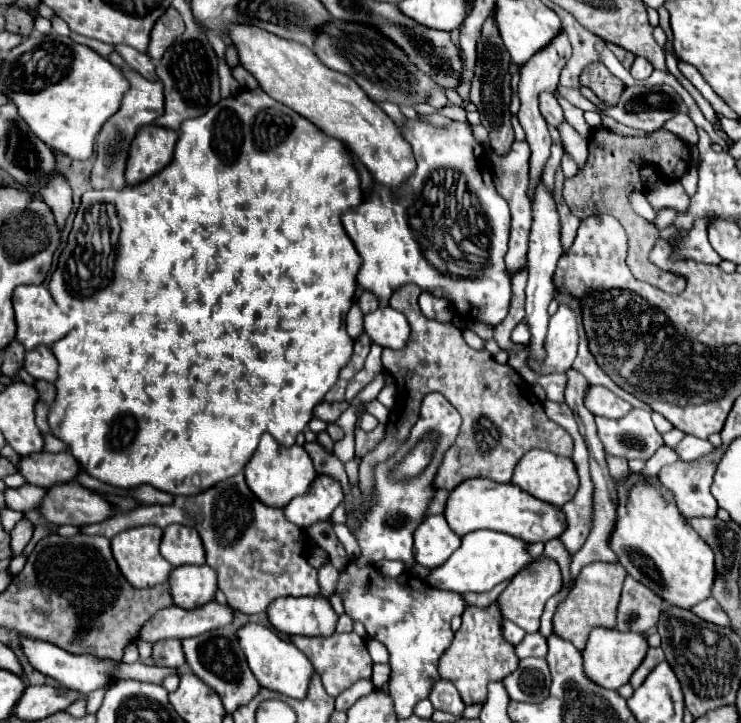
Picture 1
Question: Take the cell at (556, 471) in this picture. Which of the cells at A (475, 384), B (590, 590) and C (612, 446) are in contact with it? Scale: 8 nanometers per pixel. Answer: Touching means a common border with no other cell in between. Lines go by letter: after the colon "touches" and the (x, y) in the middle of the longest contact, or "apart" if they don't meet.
A: touches (541, 449)
B: apart
C: apart

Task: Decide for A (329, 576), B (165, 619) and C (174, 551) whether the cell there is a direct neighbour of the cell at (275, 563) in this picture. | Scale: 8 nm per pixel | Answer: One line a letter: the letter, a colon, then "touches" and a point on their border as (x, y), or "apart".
A: touches (318, 582)
B: touches (231, 607)
C: touches (197, 533)

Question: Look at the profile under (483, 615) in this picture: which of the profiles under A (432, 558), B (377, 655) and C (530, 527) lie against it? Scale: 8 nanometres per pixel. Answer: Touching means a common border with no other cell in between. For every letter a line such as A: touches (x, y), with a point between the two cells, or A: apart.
A: apart
B: apart
C: apart

